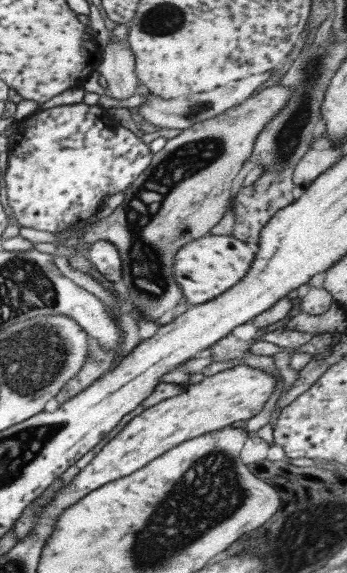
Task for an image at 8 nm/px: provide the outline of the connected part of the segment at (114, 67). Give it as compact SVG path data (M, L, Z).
M112 36L109 38L98 71L106 78L106 95L117 100L127 100L136 94L136 88L140 84L134 69L134 55L127 40L117 42L113 41Z

